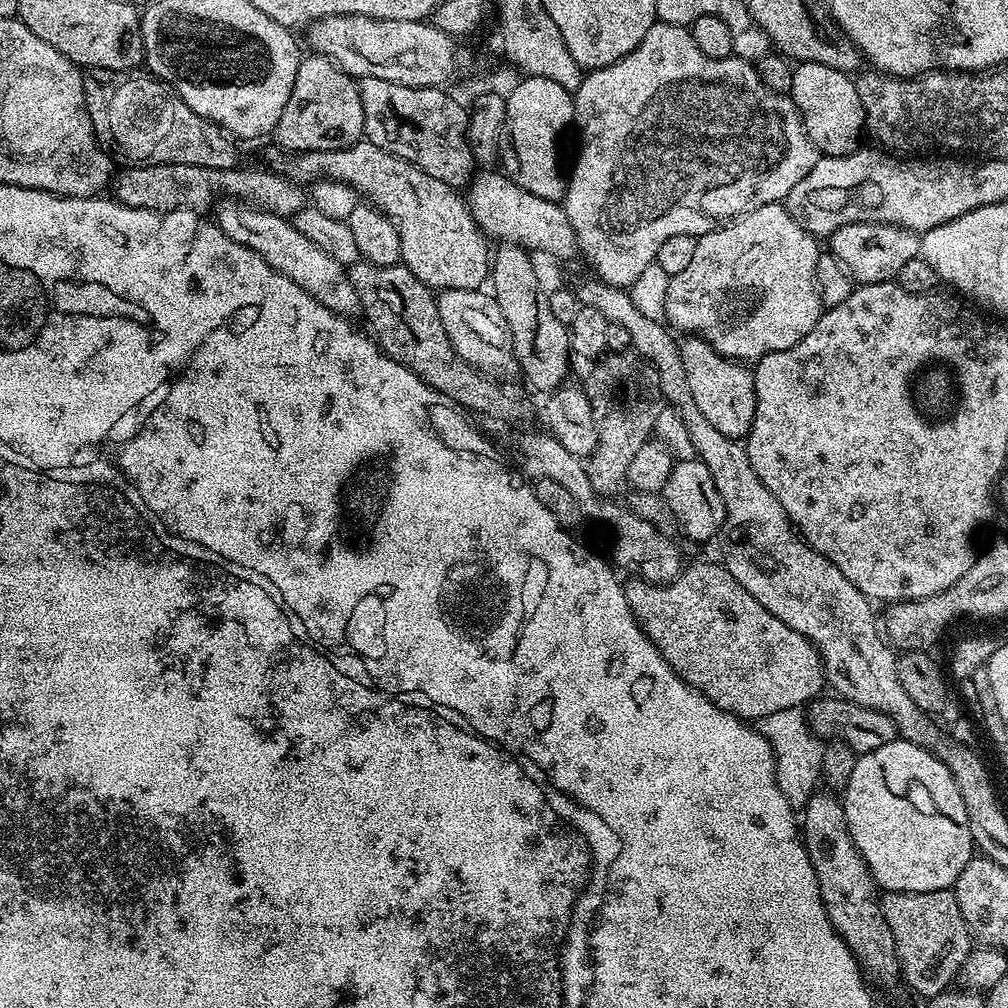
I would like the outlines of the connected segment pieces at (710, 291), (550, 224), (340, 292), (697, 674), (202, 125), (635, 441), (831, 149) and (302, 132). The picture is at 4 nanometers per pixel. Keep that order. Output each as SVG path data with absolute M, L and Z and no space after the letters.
M783 203L767 204L750 214L715 228L712 232L708 232L705 236L696 240L694 254L690 258L689 264L679 274L674 274L670 277L668 293L666 294L666 310L664 311L667 323L677 333L684 332L683 334L700 337L710 346L714 346L714 350L718 350L718 354L722 354L728 360L755 362L762 359L767 352L790 350L798 342L802 342L802 338L806 338L806 334L810 334L810 330L814 330L814 326L820 321L822 305L820 303L820 292L816 288L816 267L818 266L818 258L822 248L821 245L818 246L816 244L819 244L817 237L811 236L801 224L794 222L794 218Z
M496 170L477 171L466 188L468 210L485 237L491 238L493 241L496 239L496 242L517 244L519 248L528 249L529 253L541 252L542 255L553 256L556 260L568 260L572 255L575 257L578 252L576 231L574 226L570 226L570 218L565 214L563 207L557 201L538 198L534 194L522 190L517 184L513 184L503 171L492 171Z
M243 202L225 204L228 204L225 208L217 207L215 209L217 212L214 220L227 236L234 238L234 242L254 250L271 268L278 270L286 278L290 278L290 282L302 286L302 290L306 290L306 294L310 294L318 302L322 302L322 306L334 310L339 316L352 318L360 312L358 293L350 282L347 267L334 262L334 258L330 258L330 254L326 254L326 250L314 246L314 242L310 242L310 238L298 234L291 219L263 208L253 208L251 204Z
M723 563L692 564L689 568L687 565L679 576L673 576L667 582L649 582L644 578L627 581L624 584L624 593L630 602L630 610L634 614L634 618L640 624L640 629L648 635L648 639L652 641L653 646L662 654L662 658L666 658L666 662L691 688L697 688L705 698L710 702L714 702L714 706L718 706L724 712L734 714L745 722L759 722L764 716L774 714L775 711L807 705L809 702L815 701L823 693L820 691L825 691L824 663L821 662L820 652L812 644L812 641L805 638L802 634L798 634L798 630L790 630L790 626L786 626L786 622L774 618L774 614L770 614L770 610L766 610L766 606L762 606L762 602L750 598L748 591L742 586L738 586L738 582L728 573Z
M87 69L84 72L84 93L96 140L117 165L237 167L237 141L214 121L202 118L202 114L194 114L171 84L157 80L147 71Z
M609 353L592 367L582 387L591 404L598 446L587 457L585 468L595 492L601 498L614 498L625 491L630 461L653 437L666 401L658 383L657 371L635 353Z
M818 62L797 63L792 74L792 91L790 93L800 117L804 123L810 142L814 142L817 153L824 156L845 156L861 147L860 135L865 135L864 111L862 101L858 98L855 79L847 72L830 70L830 66L822 66Z
M308 54L301 59L298 74L294 78L294 90L282 109L282 118L278 118L274 137L286 152L333 152L339 148L348 148L364 136L364 115L362 98L357 81L347 76L329 56Z

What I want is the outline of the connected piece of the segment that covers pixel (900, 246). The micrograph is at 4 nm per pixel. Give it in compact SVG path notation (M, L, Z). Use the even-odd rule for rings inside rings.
M847 224L830 237L830 251L848 268L857 285L895 281L906 262L920 256L920 236L893 224Z

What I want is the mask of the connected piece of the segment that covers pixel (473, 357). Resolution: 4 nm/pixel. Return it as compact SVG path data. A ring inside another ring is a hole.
M445 288L436 296L436 305L438 318L446 326L446 338L450 338L454 350L466 363L493 378L517 375L512 335L504 325L498 302L487 291Z

